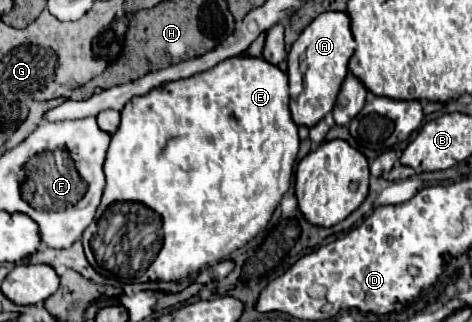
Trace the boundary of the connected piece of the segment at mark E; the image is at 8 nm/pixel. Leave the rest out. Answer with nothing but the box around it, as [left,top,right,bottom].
[82,56,300,282]

